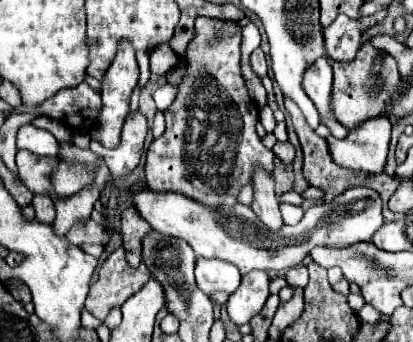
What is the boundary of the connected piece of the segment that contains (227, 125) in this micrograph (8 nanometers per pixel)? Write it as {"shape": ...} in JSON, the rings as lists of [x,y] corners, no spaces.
{"shape":[[[197,17],[195,35],[187,45],[183,77],[177,85],[177,97],[165,113],[167,129],[161,137],[153,139],[147,151],[145,179],[147,187],[155,193],[181,193],[205,207],[233,207],[237,205],[239,191],[249,185],[257,169],[267,173],[275,171],[275,153],[261,143],[255,133],[259,119],[259,107],[249,97],[243,73],[241,73],[241,23]]]}

